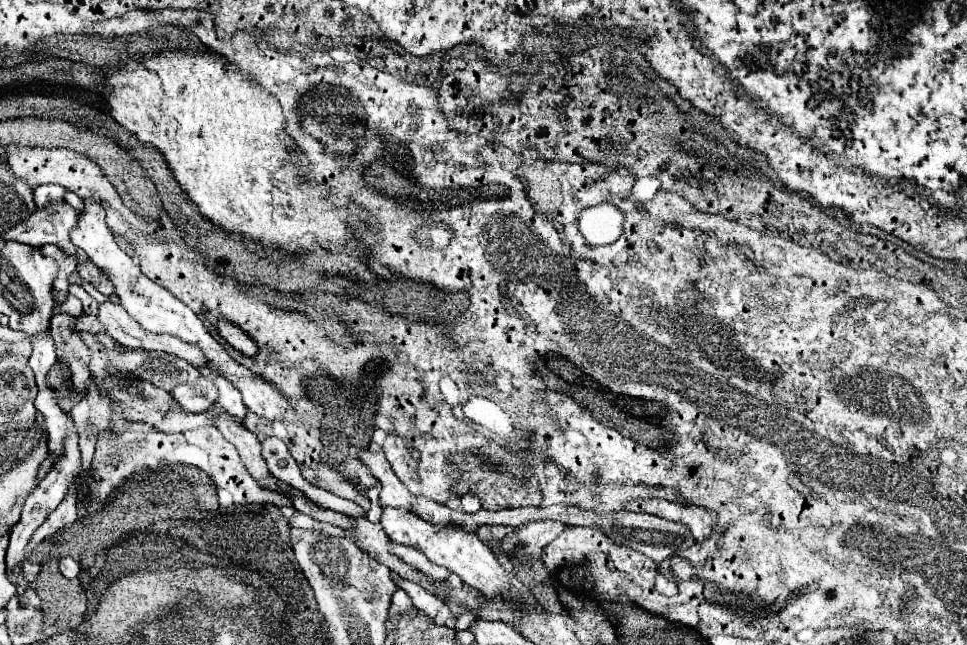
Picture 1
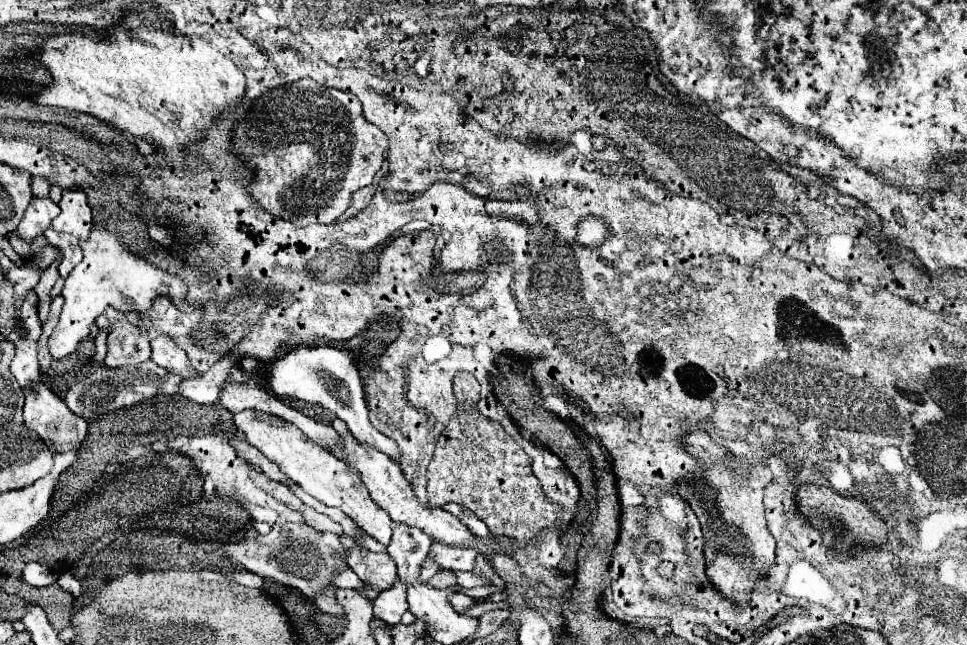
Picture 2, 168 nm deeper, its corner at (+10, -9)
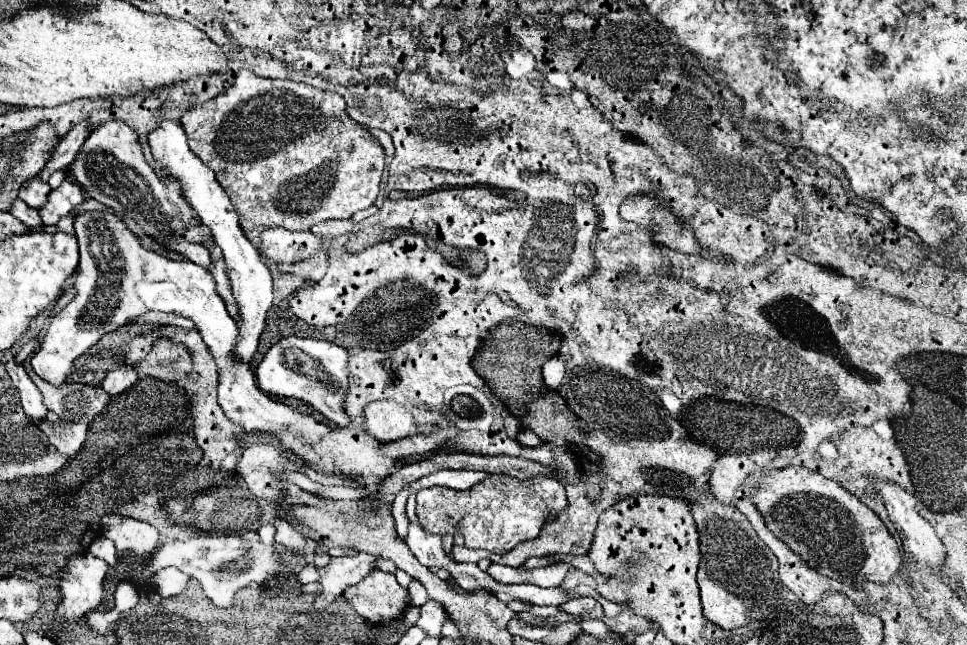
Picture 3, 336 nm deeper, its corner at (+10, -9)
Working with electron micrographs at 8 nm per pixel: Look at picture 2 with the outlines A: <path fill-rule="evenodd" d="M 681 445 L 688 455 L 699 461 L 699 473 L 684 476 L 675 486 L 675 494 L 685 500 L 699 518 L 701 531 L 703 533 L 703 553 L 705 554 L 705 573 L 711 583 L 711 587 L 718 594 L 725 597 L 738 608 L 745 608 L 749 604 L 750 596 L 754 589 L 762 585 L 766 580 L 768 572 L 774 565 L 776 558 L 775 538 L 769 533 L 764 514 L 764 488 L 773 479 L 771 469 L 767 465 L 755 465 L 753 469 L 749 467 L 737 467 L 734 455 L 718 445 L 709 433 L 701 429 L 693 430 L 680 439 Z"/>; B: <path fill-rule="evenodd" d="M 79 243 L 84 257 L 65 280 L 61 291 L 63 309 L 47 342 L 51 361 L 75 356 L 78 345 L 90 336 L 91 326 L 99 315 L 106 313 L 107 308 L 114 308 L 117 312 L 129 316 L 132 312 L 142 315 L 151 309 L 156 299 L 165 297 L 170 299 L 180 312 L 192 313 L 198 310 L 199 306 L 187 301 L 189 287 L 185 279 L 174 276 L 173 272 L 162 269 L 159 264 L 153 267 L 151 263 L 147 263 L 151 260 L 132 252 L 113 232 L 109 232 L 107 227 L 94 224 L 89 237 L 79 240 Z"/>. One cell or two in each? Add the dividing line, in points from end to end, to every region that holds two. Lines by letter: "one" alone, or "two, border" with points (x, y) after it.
A: one
B: one

